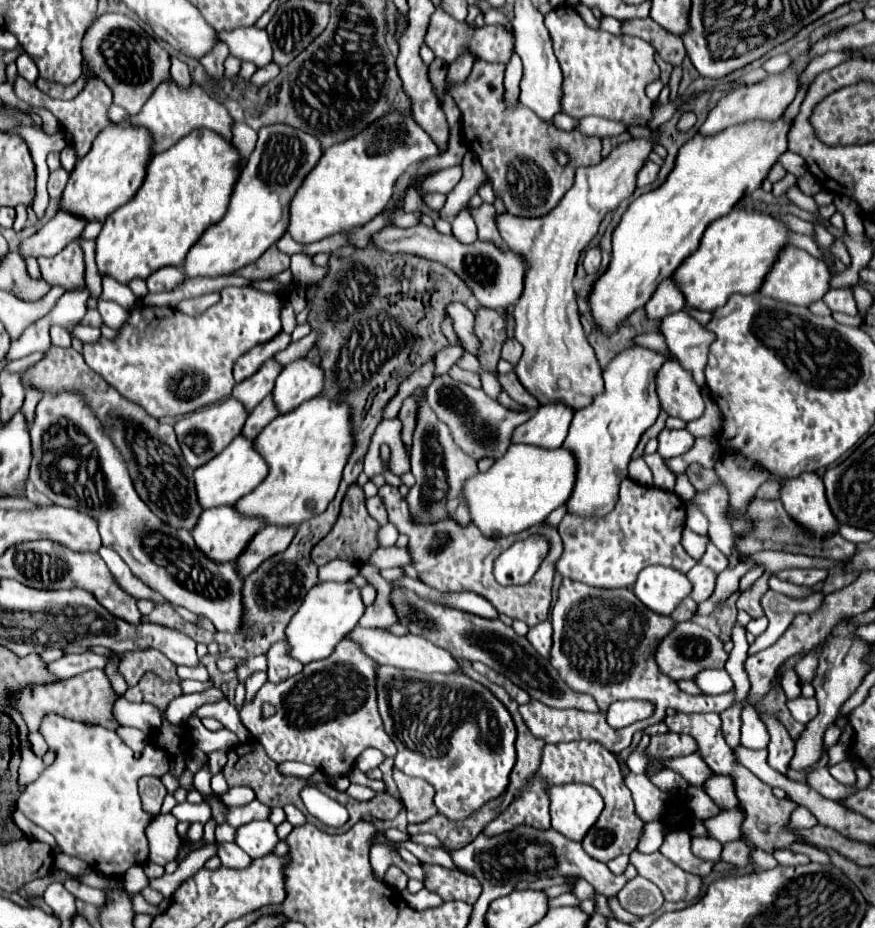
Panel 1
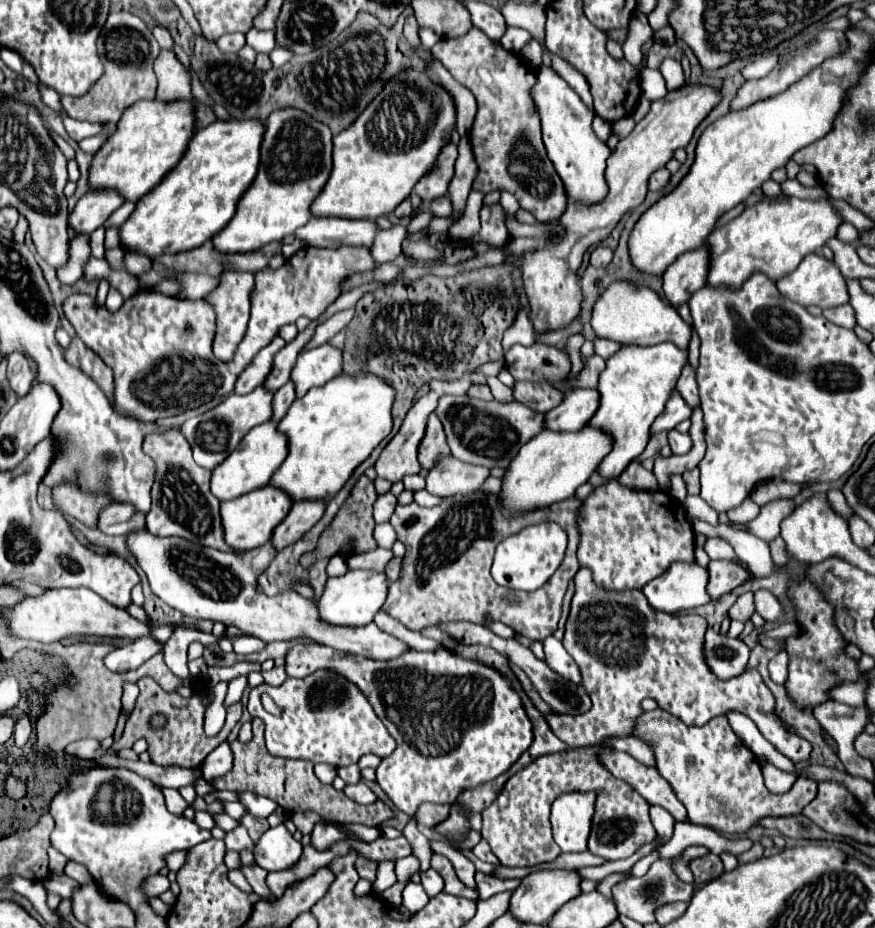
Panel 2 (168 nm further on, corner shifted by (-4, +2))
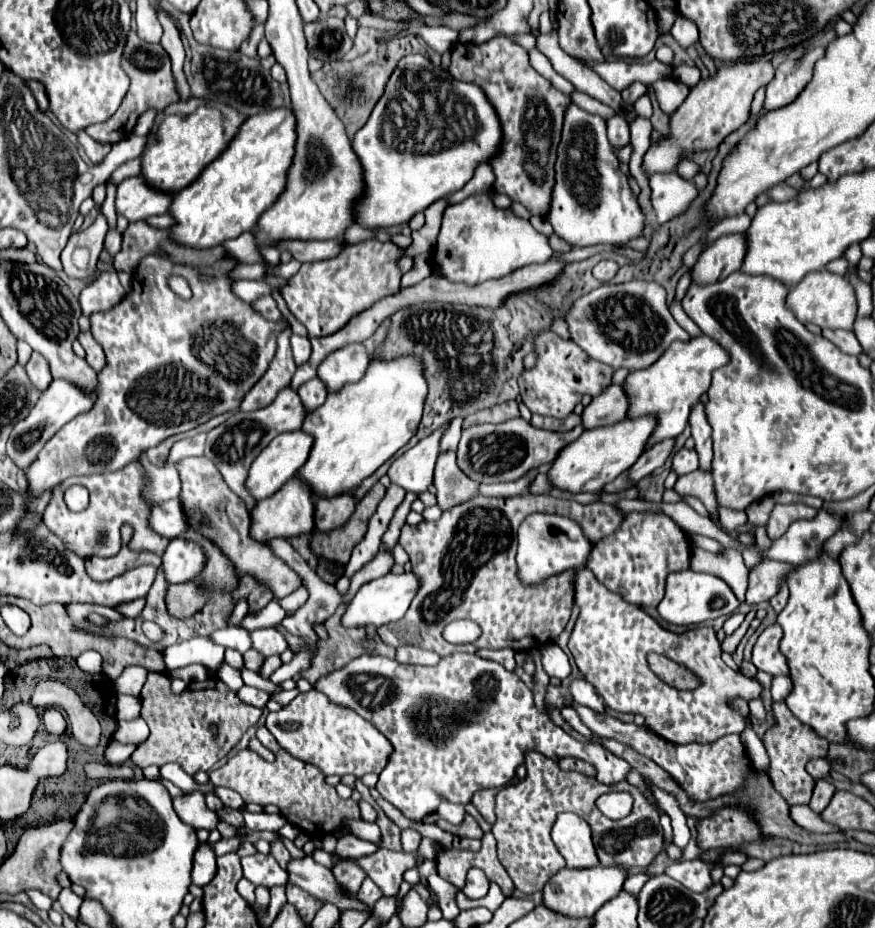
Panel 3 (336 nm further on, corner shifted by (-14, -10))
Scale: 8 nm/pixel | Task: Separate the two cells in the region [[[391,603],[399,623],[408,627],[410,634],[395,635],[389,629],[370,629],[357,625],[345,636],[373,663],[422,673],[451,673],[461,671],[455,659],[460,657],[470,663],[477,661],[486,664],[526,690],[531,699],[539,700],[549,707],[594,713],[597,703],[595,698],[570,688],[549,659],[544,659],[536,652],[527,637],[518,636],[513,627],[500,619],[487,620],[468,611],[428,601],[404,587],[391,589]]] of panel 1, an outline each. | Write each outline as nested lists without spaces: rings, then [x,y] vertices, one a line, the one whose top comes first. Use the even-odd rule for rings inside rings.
[[[404,587],[391,589],[391,603],[399,623],[408,627],[411,634],[423,636],[430,643],[448,650],[452,657],[460,657],[470,663],[477,661],[486,664],[526,690],[531,699],[539,700],[549,707],[594,713],[597,703],[595,698],[570,688],[552,667],[549,659],[544,659],[536,652],[527,637],[518,636],[513,627],[500,619],[487,620],[474,613],[469,614],[468,611],[428,601]]]
[[[357,625],[345,636],[345,639],[352,640],[360,648],[361,653],[368,656],[368,659],[371,659],[377,665],[388,665],[422,673],[451,673],[461,671],[459,663],[457,663],[455,657],[452,657],[452,654],[448,650],[430,643],[423,636],[411,633],[407,636],[395,635],[389,629],[370,629]]]

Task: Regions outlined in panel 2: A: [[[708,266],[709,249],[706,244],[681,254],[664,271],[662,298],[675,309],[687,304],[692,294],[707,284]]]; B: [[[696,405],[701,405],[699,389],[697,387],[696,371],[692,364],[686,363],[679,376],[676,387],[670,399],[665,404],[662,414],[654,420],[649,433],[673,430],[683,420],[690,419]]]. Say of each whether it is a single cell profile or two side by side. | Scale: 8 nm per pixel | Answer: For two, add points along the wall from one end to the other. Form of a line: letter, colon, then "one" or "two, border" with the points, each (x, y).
A: one
B: two, border (675, 388), (683, 399), (692, 409)

